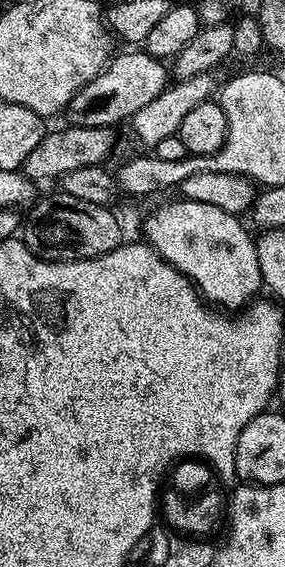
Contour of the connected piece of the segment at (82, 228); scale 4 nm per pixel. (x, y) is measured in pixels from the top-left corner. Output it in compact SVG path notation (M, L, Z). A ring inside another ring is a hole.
M61 192L54 194L53 198L41 197L22 222L22 241L34 256L47 262L90 260L118 248L125 241L124 230L107 205L99 206Z

